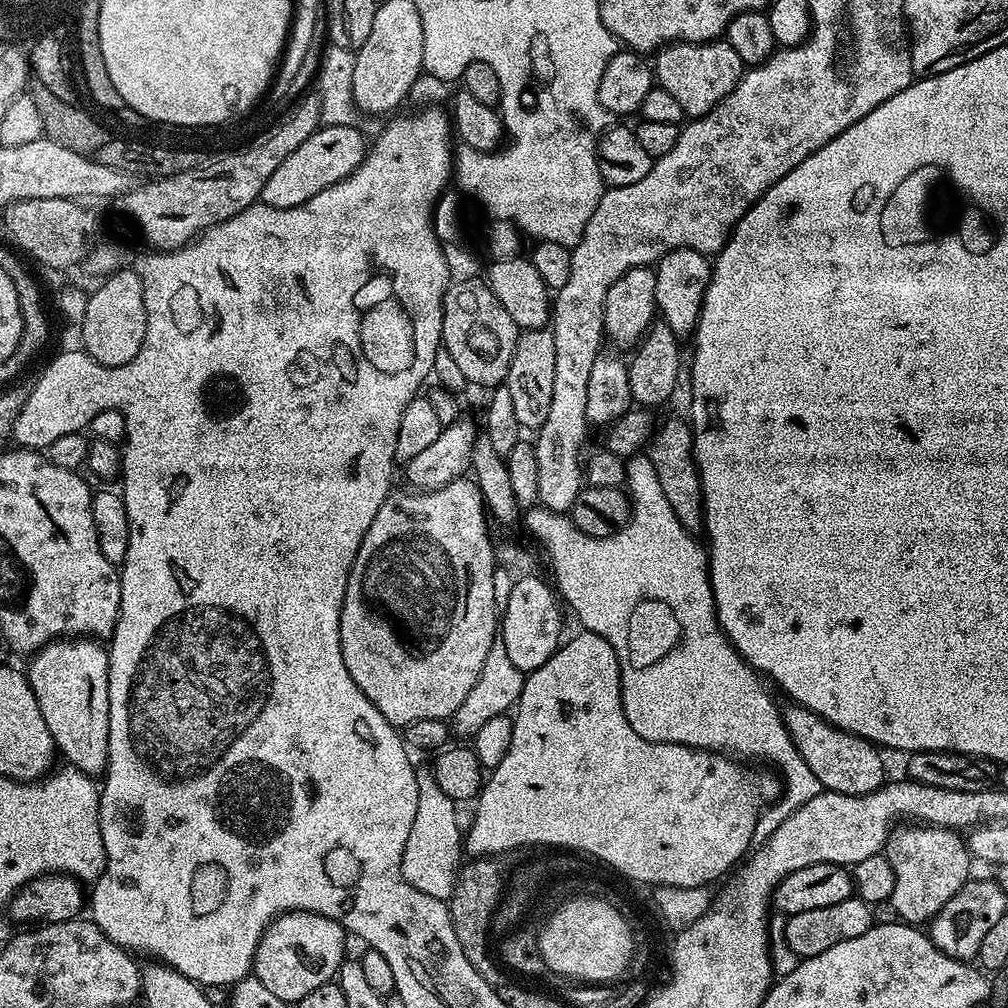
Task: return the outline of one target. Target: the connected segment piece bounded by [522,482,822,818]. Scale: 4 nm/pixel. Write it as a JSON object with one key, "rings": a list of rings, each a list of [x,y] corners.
{"rings":[[[657,482],[644,488],[644,484],[626,484],[626,495],[630,501],[628,523],[612,536],[594,538],[582,534],[567,515],[543,506],[527,509],[522,524],[532,531],[534,539],[544,543],[556,575],[555,587],[562,596],[564,591],[563,599],[566,604],[568,599],[580,619],[579,627],[606,638],[616,652],[620,663],[620,697],[626,722],[634,726],[634,734],[662,744],[685,744],[736,758],[753,756],[756,760],[769,760],[773,764],[769,765],[782,777],[782,795],[775,808],[777,817],[783,818],[822,791],[818,778],[802,762],[802,754],[798,754],[784,725],[781,705],[776,705],[771,694],[760,688],[757,673],[724,637],[716,621],[705,549],[701,545],[699,548],[697,537],[678,522],[678,514],[670,510],[662,485]]]}

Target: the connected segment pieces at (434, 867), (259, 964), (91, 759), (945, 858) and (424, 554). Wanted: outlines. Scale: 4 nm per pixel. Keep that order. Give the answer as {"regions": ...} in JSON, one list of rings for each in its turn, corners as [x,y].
{"regions":[[[[431,771],[418,775],[418,814],[414,814],[414,826],[410,826],[410,838],[402,854],[402,874],[410,886],[422,890],[430,898],[448,902],[455,888],[457,873],[462,867],[462,824],[456,817],[457,801],[451,800],[437,786]]],[[[284,912],[268,925],[258,942],[252,959],[254,978],[282,998],[285,1005],[295,1005],[310,990],[329,983],[339,973],[346,959],[344,939],[344,928],[330,918],[313,912]]],[[[61,638],[53,640],[45,648],[31,657],[32,665],[26,668],[26,675],[30,682],[30,690],[34,690],[34,698],[38,698],[38,710],[42,710],[42,718],[46,721],[46,727],[50,729],[50,734],[56,743],[57,753],[64,756],[71,767],[77,768],[79,772],[85,772],[93,778],[103,777],[108,771],[108,735],[110,734],[110,694],[108,693],[108,648],[105,647],[99,639],[96,638]]],[[[896,826],[884,844],[882,855],[890,862],[890,870],[894,870],[894,894],[890,908],[897,912],[899,919],[913,926],[927,925],[962,890],[962,886],[973,875],[974,861],[967,851],[966,840],[959,831],[950,828],[934,828],[931,826]]],[[[459,478],[432,492],[407,491],[401,496],[388,495],[382,502],[382,510],[374,514],[374,522],[370,522],[370,530],[366,530],[366,538],[362,538],[362,546],[358,546],[340,615],[340,645],[346,670],[350,670],[350,678],[358,682],[358,690],[362,690],[366,698],[370,698],[378,714],[382,714],[382,718],[386,718],[386,722],[390,722],[397,730],[403,730],[409,724],[422,722],[426,718],[447,721],[455,716],[458,706],[466,702],[466,694],[474,690],[474,682],[478,682],[478,674],[482,674],[482,666],[486,666],[486,654],[490,654],[492,644],[498,640],[498,609],[494,596],[494,580],[498,575],[498,552],[495,547],[492,549],[492,536],[488,533],[490,520],[486,515],[484,499],[476,481],[471,478]]]]}

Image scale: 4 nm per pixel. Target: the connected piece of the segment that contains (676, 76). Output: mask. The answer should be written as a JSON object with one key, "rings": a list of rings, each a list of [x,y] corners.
{"rings":[[[727,39],[707,40],[705,44],[665,44],[654,56],[654,80],[666,94],[670,94],[677,100],[678,106],[682,106],[685,117],[695,118],[705,116],[722,98],[726,98],[738,86],[738,82],[744,77],[746,66],[742,58],[734,50],[734,46],[728,44]]]}

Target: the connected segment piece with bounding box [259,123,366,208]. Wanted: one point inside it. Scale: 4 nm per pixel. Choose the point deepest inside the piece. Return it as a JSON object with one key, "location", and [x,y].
{"location":[333,152]}

